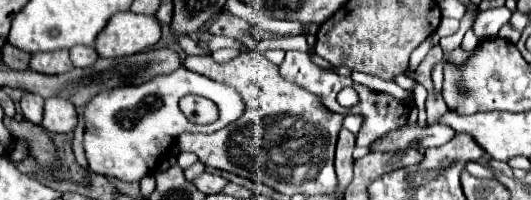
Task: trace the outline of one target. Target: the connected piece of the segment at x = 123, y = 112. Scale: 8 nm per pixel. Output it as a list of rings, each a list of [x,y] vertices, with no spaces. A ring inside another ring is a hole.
[[[184,66],[142,86],[122,86],[118,90],[102,92],[84,108],[84,150],[88,166],[92,172],[102,176],[118,178],[124,182],[138,182],[158,168],[160,160],[174,148],[176,138],[182,132],[216,132],[222,126],[238,120],[242,116],[242,110],[242,98],[234,88],[214,82],[202,74],[190,72]],[[186,94],[198,94],[216,102],[220,108],[218,120],[206,126],[188,122],[188,118],[178,108],[178,100]]]

